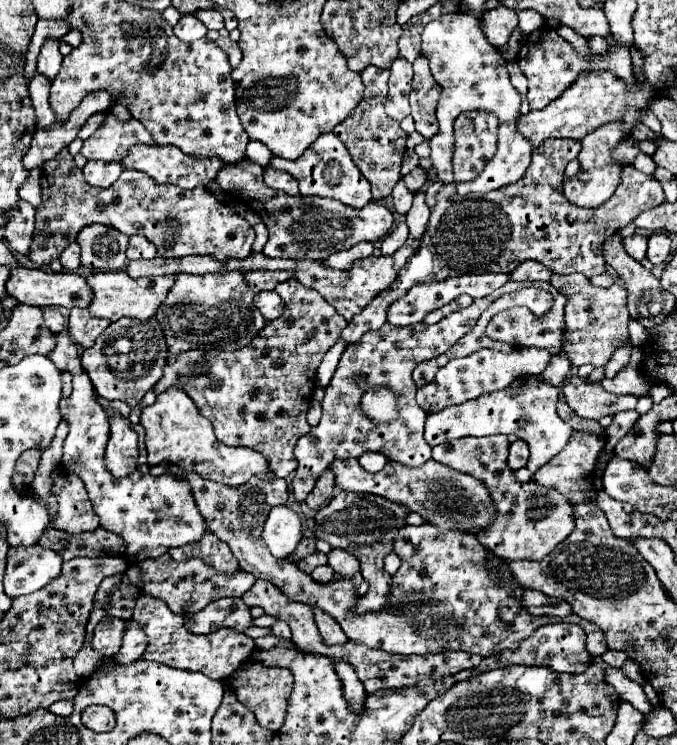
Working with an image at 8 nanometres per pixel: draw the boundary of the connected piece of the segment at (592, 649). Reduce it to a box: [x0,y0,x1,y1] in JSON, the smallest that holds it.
[564,614,608,656]

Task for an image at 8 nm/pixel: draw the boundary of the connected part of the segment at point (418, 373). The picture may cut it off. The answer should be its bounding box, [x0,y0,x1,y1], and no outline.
[414,354,450,378]

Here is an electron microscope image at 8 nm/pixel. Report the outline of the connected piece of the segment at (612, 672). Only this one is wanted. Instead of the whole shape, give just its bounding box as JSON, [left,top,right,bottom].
[594,658,652,718]

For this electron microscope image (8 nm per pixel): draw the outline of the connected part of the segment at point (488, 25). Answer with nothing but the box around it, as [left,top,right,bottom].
[480,6,518,48]

